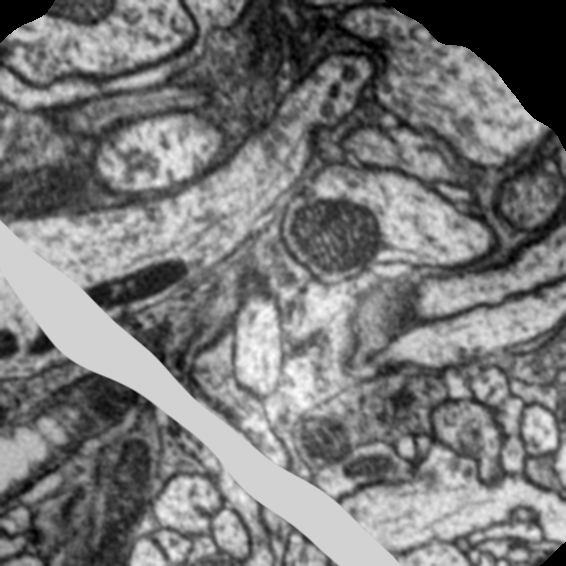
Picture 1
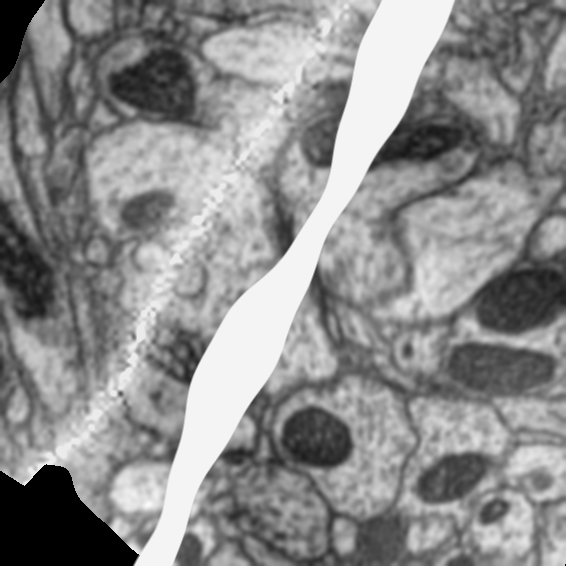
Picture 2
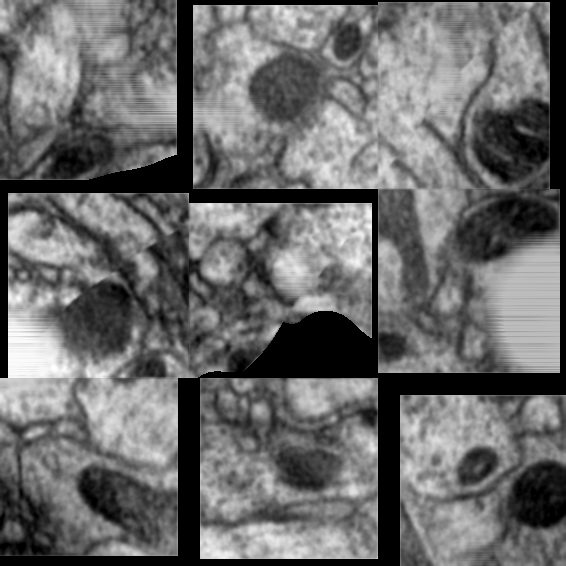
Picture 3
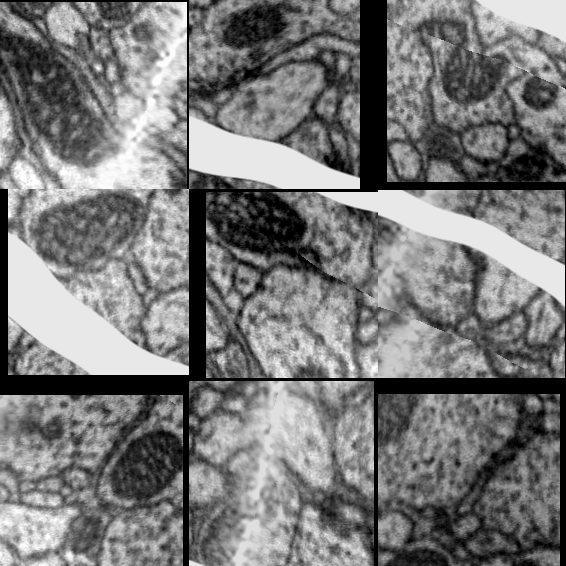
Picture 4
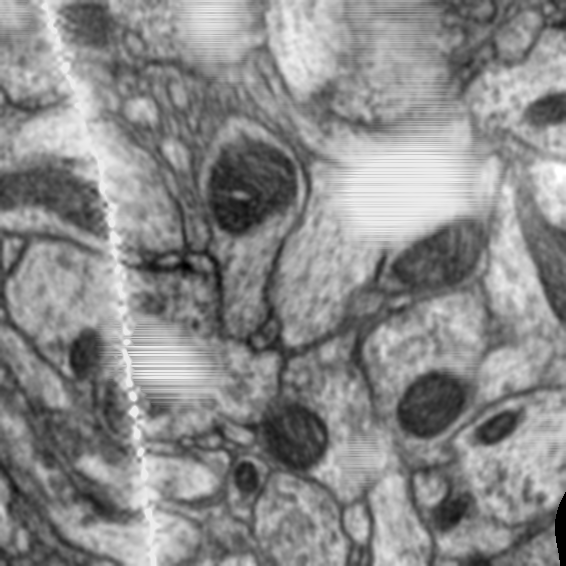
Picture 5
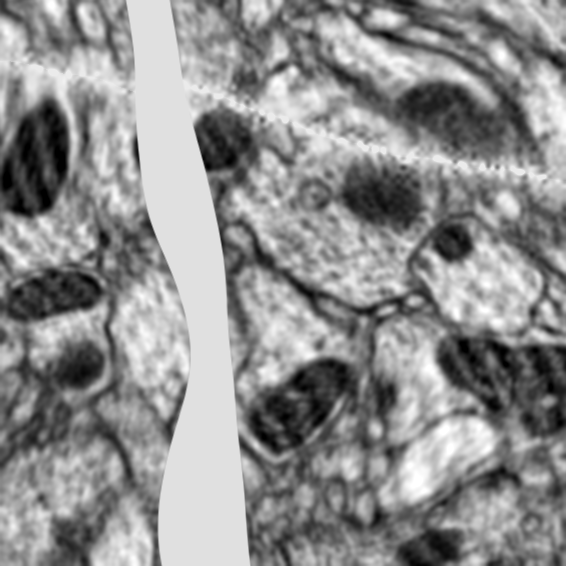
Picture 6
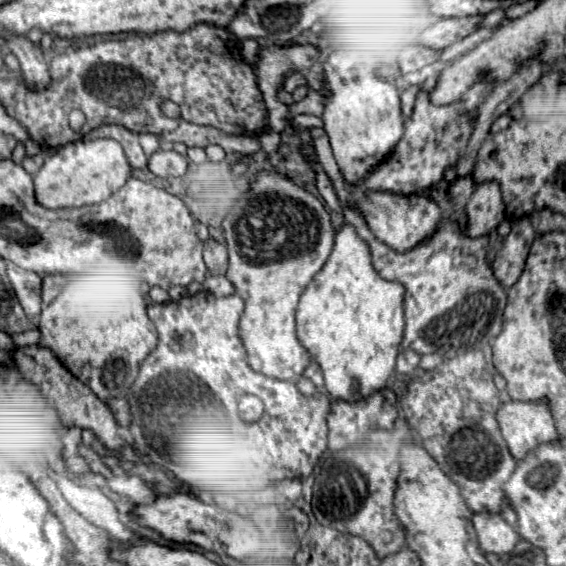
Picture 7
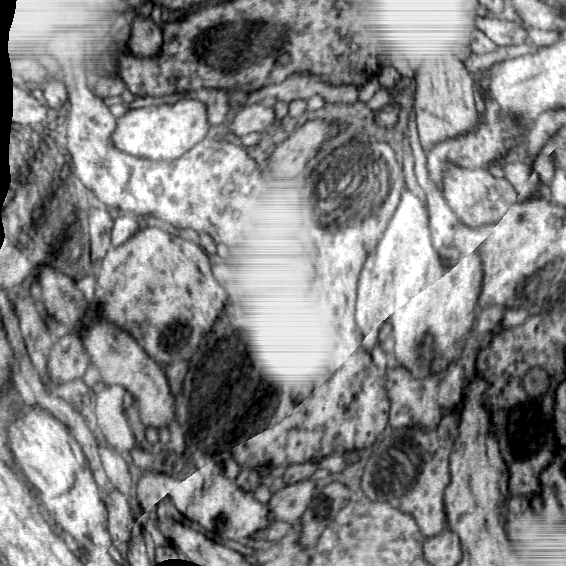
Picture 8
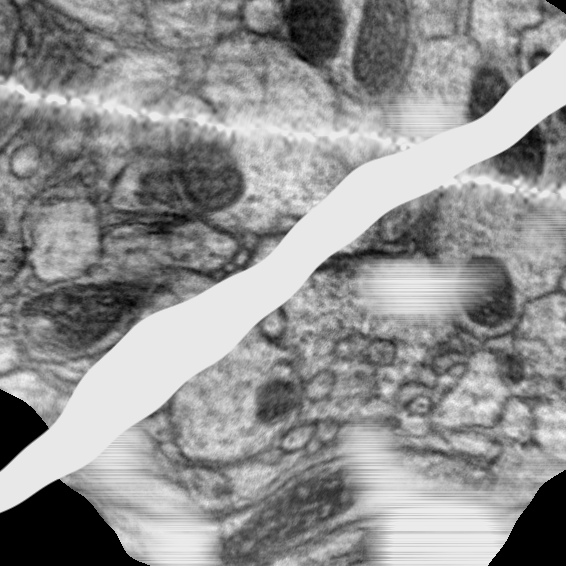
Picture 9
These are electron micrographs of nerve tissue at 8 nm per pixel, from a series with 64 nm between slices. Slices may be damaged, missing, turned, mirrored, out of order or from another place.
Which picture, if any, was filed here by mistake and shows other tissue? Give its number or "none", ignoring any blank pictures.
1

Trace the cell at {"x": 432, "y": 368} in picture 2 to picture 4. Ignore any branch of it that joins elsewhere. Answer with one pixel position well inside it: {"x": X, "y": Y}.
{"x": 543, "y": 314}

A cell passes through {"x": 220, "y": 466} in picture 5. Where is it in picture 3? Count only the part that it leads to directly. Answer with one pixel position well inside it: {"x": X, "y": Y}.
{"x": 368, "y": 68}

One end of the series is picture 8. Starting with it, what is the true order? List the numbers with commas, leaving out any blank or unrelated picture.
8, 7, 5, 3, 6, 4, 9, 2

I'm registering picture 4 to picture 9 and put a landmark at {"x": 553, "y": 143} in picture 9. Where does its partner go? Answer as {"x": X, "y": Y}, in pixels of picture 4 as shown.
{"x": 506, "y": 94}

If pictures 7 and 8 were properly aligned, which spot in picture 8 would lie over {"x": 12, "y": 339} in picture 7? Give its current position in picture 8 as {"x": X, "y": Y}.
{"x": 72, "y": 280}

